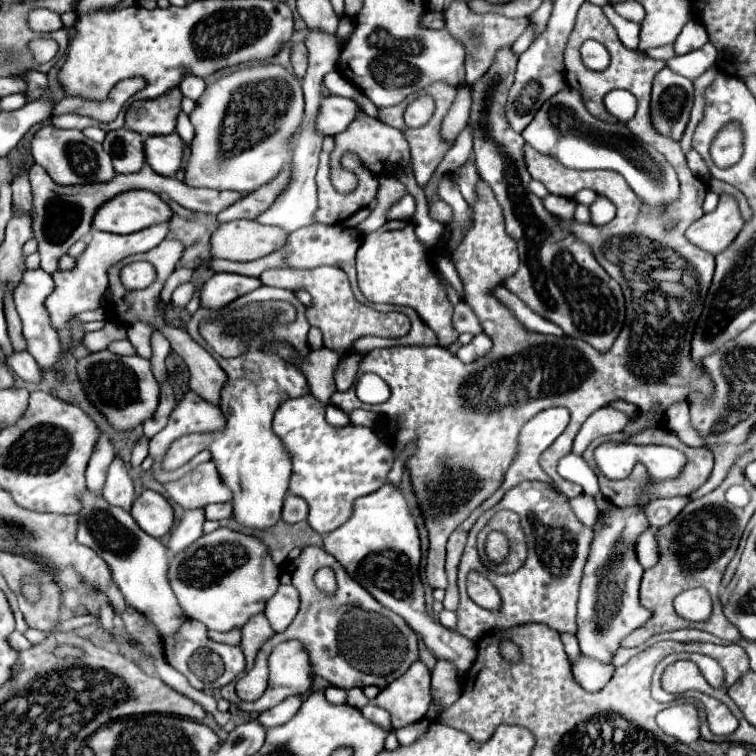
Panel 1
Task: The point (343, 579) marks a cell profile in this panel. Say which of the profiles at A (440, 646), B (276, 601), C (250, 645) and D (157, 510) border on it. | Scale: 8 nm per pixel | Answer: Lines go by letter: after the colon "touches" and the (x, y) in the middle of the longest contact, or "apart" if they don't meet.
A: touches (371, 592)
B: touches (296, 613)
C: touches (258, 651)
D: apart

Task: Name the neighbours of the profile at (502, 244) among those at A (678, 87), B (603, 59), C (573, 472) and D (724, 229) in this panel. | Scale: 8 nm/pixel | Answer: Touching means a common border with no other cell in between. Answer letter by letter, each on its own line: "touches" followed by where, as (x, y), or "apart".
A: touches (649, 110)
B: touches (604, 46)
C: touches (565, 478)
D: touches (694, 244)

